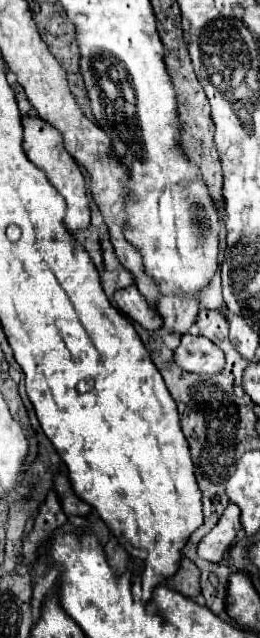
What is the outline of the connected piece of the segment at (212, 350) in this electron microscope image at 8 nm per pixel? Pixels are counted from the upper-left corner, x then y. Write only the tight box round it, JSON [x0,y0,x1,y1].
[174,335,224,375]

